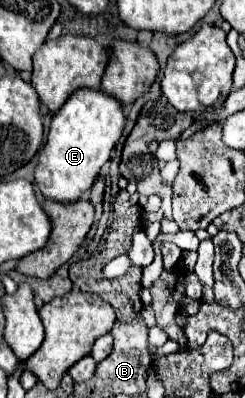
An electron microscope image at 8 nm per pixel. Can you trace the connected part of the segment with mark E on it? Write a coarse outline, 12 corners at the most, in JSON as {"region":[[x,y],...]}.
{"region":[[77,90],[35,166],[43,198],[77,202],[125,128],[117,100]]}

